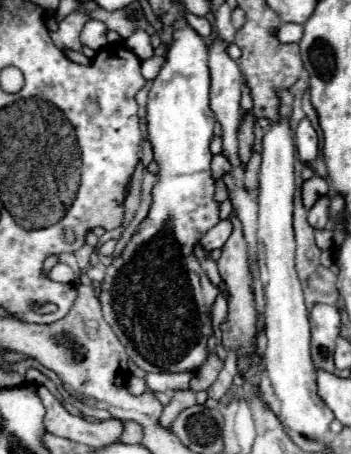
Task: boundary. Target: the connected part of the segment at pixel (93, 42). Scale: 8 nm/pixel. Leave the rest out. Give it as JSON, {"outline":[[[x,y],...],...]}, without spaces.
{"outline":[[[90,19],[80,33],[80,41],[82,41],[82,45],[98,51],[98,49],[106,47],[106,33],[108,33],[108,27],[102,21]]]}

